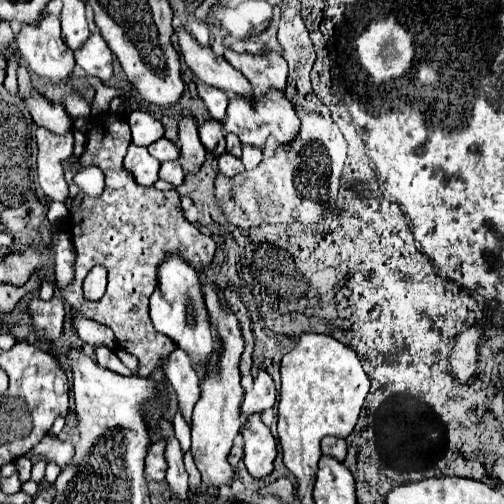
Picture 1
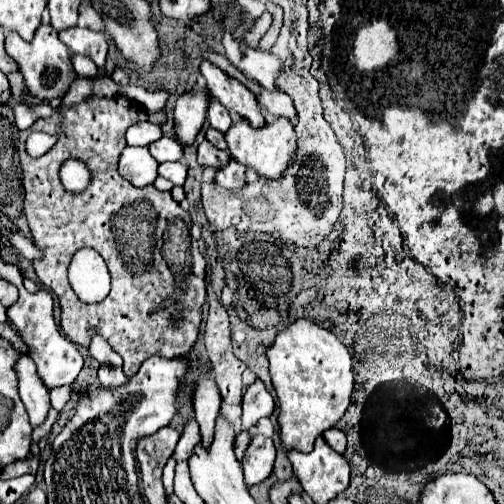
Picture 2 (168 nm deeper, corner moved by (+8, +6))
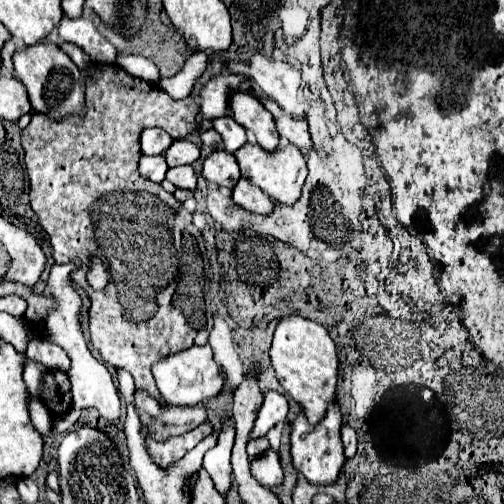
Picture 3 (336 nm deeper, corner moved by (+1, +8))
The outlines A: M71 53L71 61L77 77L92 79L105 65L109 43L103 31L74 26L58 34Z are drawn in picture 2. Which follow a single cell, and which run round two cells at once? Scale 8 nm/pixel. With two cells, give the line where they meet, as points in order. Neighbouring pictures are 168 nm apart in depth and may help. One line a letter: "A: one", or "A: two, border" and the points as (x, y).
A: two, border (71, 55), (83, 54), (99, 68)

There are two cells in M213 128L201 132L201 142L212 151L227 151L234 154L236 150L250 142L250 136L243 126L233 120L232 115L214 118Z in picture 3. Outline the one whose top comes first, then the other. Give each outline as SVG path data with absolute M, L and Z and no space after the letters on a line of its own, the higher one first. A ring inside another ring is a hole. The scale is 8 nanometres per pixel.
M232 115L214 118L212 120L215 132L223 139L224 151L234 154L236 150L250 142L250 136L243 126L233 120Z
M205 130L205 132L201 132L200 137L201 142L205 146L209 146L212 151L224 151L223 139L215 130Z

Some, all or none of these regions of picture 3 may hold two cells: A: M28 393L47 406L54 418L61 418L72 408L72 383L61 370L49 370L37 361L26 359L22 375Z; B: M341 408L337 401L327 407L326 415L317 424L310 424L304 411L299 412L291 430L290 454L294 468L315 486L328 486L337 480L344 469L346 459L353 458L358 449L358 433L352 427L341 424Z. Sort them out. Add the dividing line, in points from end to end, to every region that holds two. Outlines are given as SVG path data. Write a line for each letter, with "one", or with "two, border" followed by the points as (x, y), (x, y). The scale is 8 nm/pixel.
A: two, border (48, 369), (41, 376), (40, 399)
B: two, border (342, 425), (339, 434), (346, 458)

